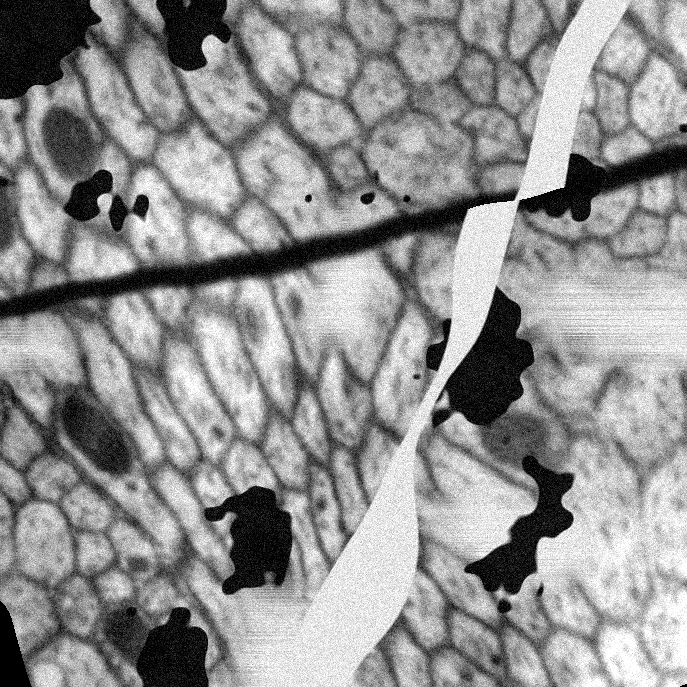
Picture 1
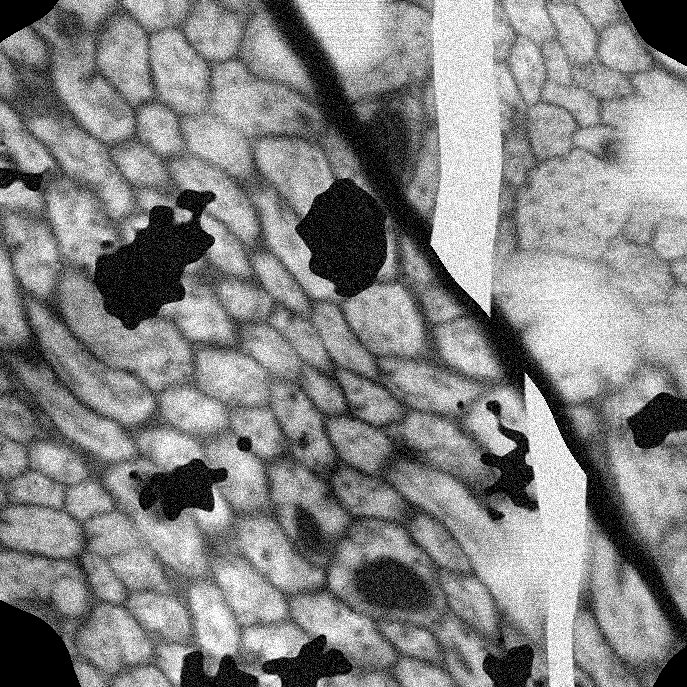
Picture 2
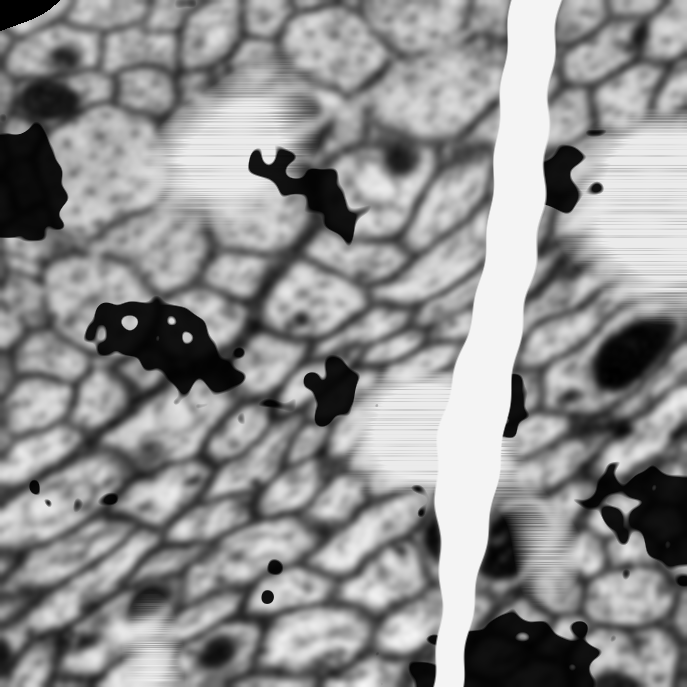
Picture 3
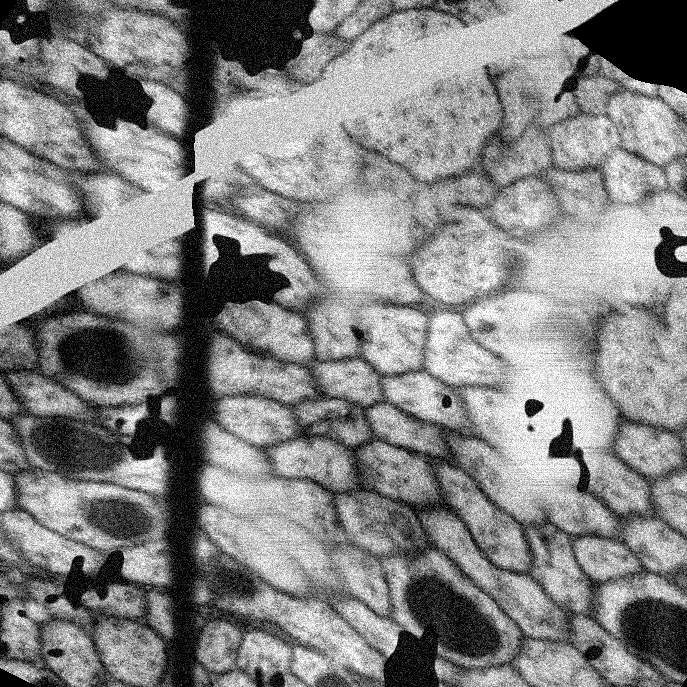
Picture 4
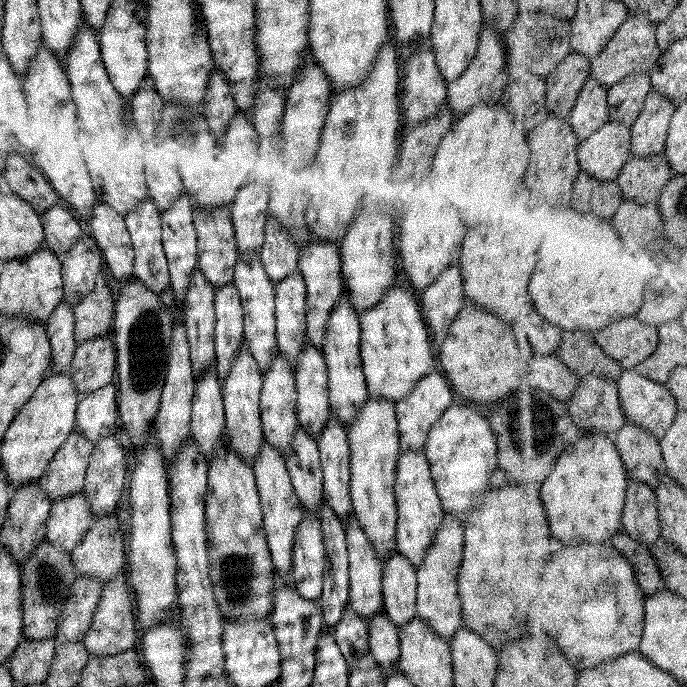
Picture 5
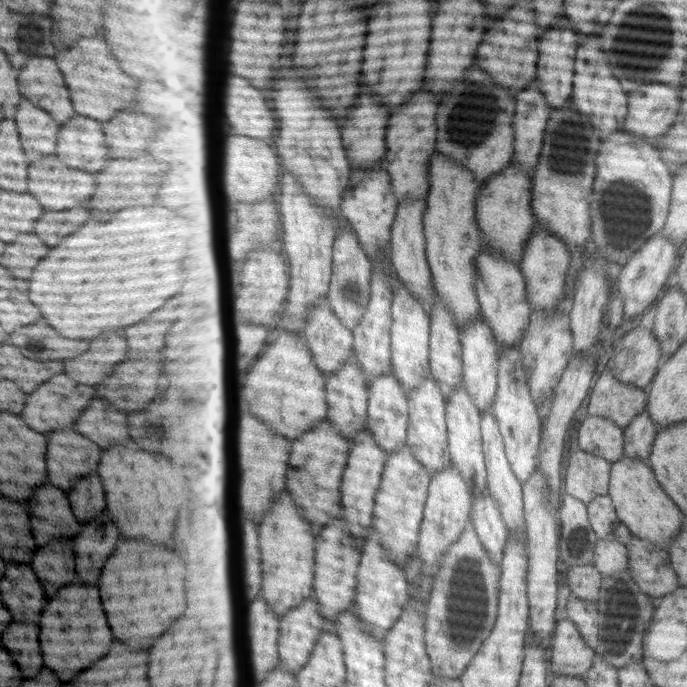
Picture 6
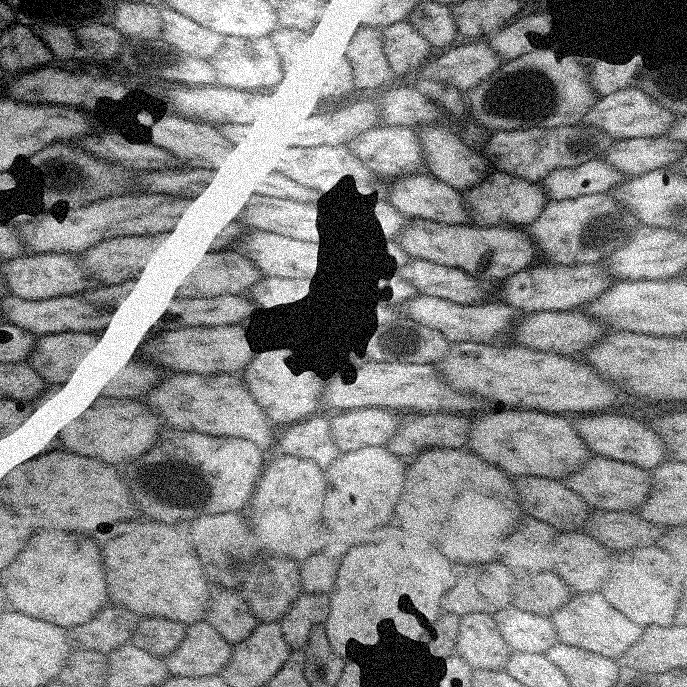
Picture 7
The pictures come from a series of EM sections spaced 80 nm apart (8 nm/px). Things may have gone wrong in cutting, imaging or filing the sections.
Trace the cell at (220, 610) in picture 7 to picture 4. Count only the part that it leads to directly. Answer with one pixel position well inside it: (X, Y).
(585, 195)

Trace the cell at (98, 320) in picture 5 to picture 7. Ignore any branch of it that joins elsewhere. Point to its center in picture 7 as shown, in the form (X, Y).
(365, 48)

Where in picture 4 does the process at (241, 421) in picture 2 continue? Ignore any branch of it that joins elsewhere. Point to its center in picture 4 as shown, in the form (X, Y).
(301, 501)

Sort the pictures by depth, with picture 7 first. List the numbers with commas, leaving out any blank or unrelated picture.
7, 6, 4, 1, 3, 5, 2

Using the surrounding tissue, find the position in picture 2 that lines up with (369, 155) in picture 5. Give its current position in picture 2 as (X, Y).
(516, 412)

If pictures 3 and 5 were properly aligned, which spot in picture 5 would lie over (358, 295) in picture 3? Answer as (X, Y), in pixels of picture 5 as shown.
(386, 406)

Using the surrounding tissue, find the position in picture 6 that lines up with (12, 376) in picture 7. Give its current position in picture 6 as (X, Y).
(259, 646)

